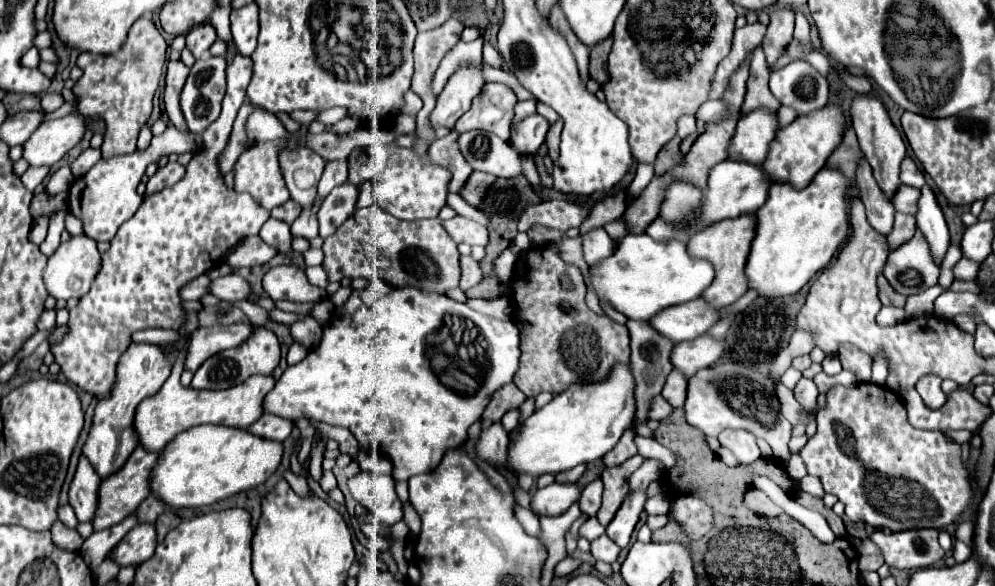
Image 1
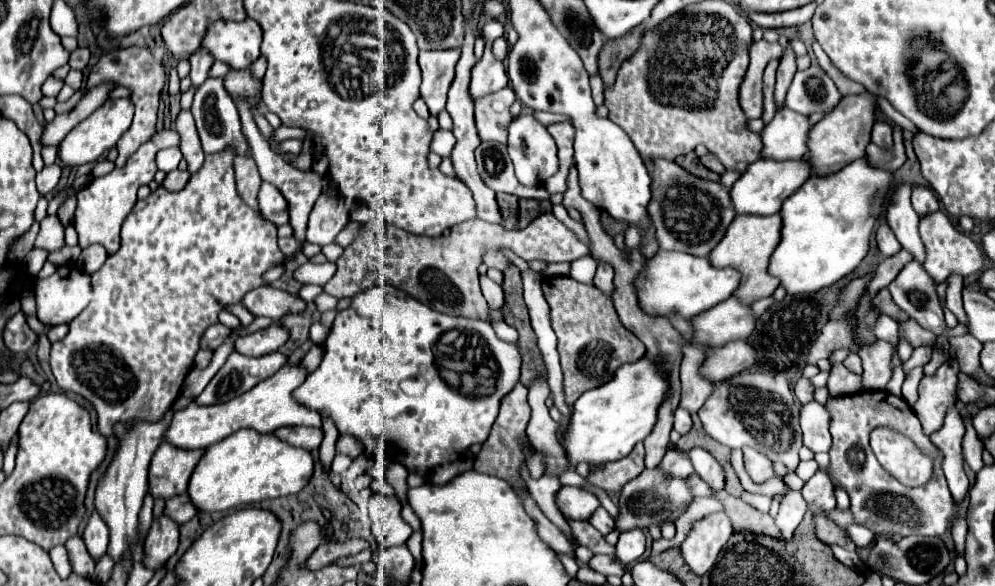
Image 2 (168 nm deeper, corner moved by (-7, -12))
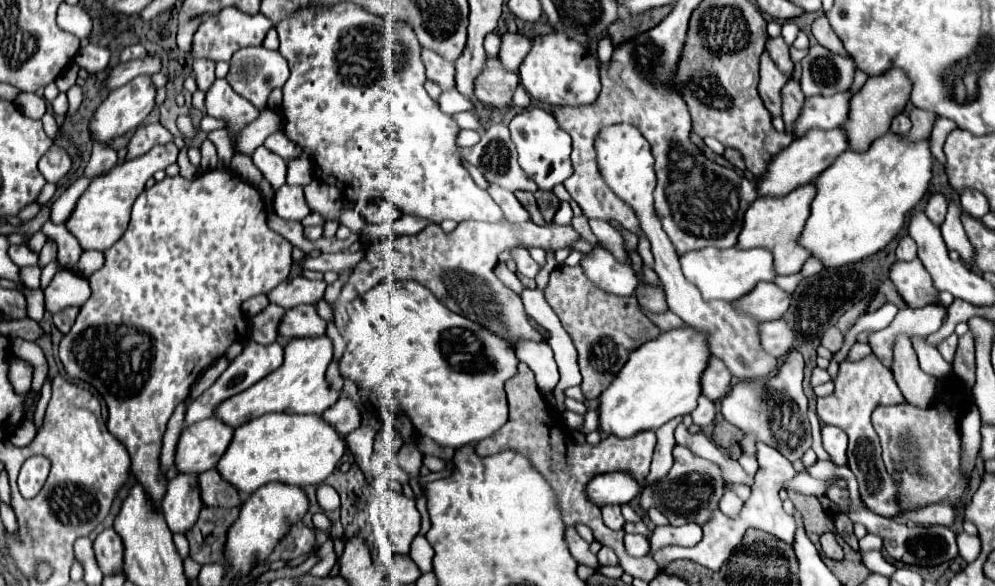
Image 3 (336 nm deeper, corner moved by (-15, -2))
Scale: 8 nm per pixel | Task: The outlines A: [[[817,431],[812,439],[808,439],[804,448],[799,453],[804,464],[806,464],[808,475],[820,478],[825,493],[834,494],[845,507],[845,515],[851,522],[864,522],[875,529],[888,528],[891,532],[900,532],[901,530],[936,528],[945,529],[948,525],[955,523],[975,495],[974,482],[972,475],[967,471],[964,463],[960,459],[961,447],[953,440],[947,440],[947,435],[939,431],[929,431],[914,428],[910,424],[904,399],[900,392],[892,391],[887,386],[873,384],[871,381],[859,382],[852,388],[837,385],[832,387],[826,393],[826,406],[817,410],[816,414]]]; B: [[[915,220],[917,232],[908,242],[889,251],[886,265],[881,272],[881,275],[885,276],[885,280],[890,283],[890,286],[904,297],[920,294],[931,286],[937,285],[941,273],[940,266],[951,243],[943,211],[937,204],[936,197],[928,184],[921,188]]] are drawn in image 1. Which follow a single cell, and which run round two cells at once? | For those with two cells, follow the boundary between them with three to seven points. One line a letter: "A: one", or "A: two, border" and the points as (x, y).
A: one
B: two, border (917, 231), (927, 241), (931, 258), (939, 267)

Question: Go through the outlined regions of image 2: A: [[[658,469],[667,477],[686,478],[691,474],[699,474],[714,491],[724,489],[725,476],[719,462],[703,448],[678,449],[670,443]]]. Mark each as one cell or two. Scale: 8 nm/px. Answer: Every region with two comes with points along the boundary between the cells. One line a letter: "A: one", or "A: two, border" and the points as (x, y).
A: two, border (668, 449), (675, 448), (680, 452), (690, 462), (695, 472)

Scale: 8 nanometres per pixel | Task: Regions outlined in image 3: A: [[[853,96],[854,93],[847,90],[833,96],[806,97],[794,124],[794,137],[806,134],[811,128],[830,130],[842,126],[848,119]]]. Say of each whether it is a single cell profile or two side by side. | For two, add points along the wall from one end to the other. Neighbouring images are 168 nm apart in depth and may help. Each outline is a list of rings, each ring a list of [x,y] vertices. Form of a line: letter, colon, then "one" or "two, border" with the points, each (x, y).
A: one

